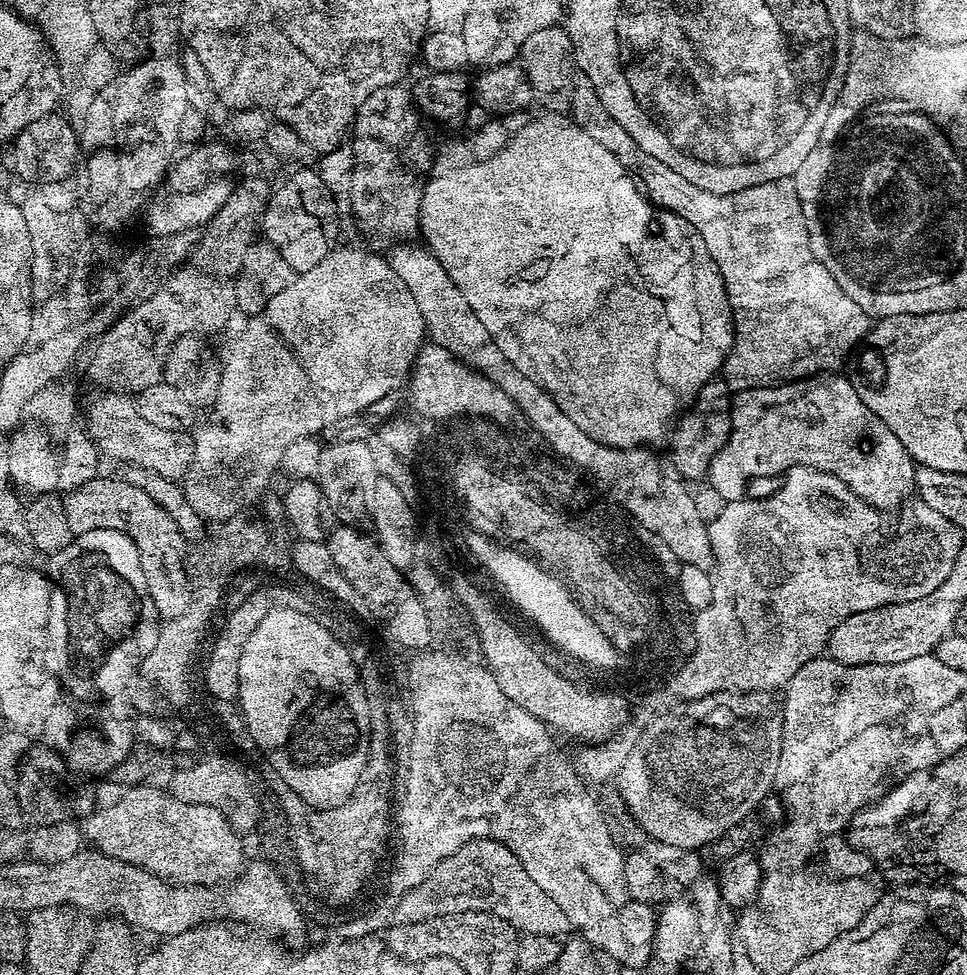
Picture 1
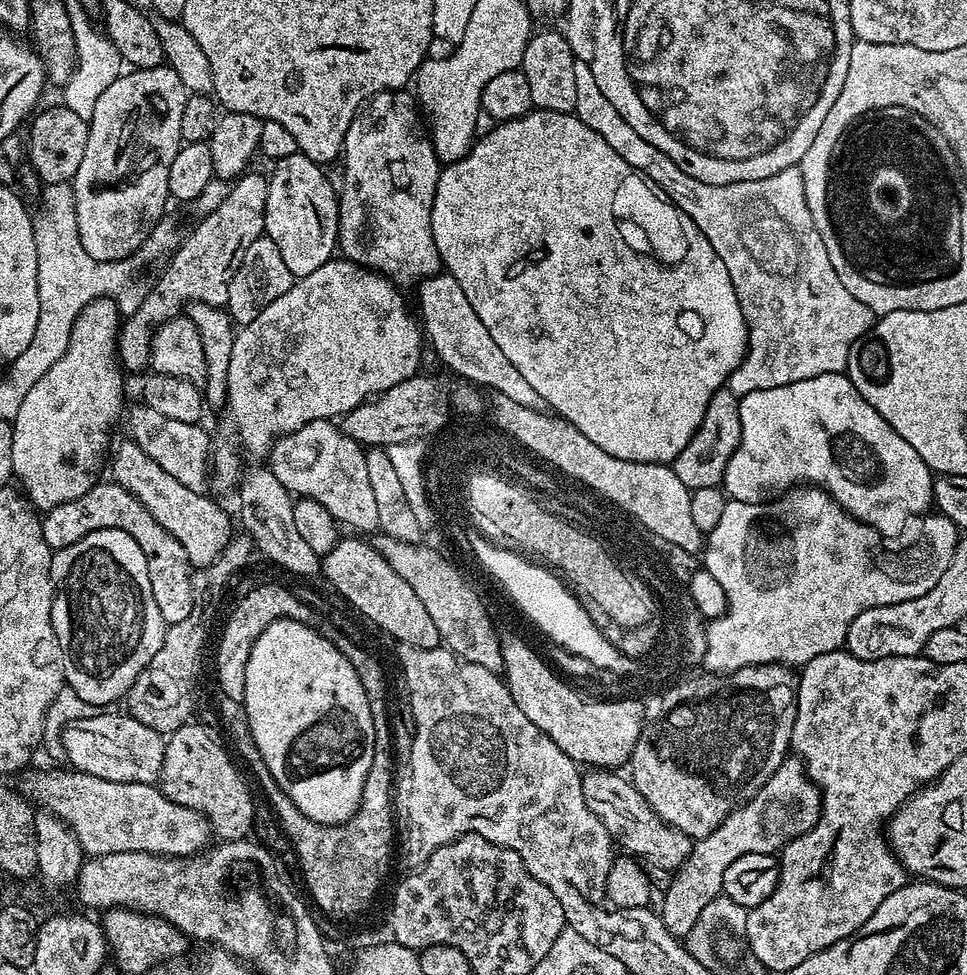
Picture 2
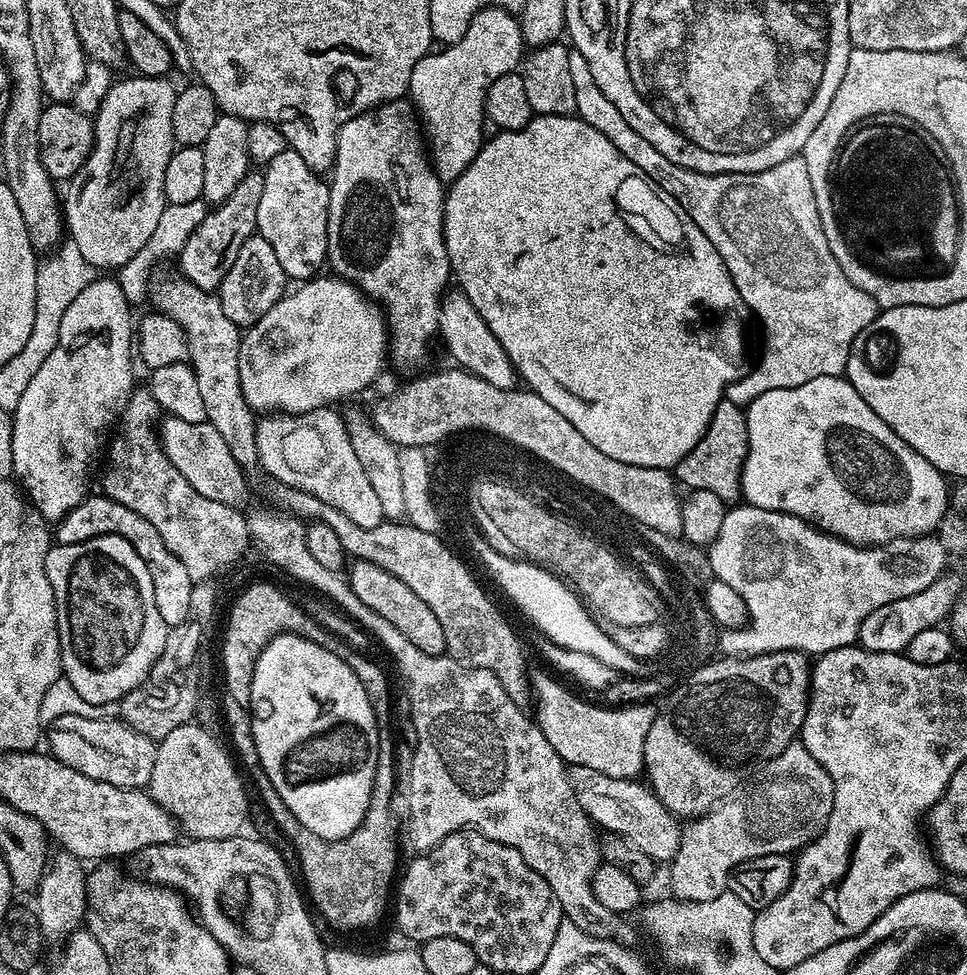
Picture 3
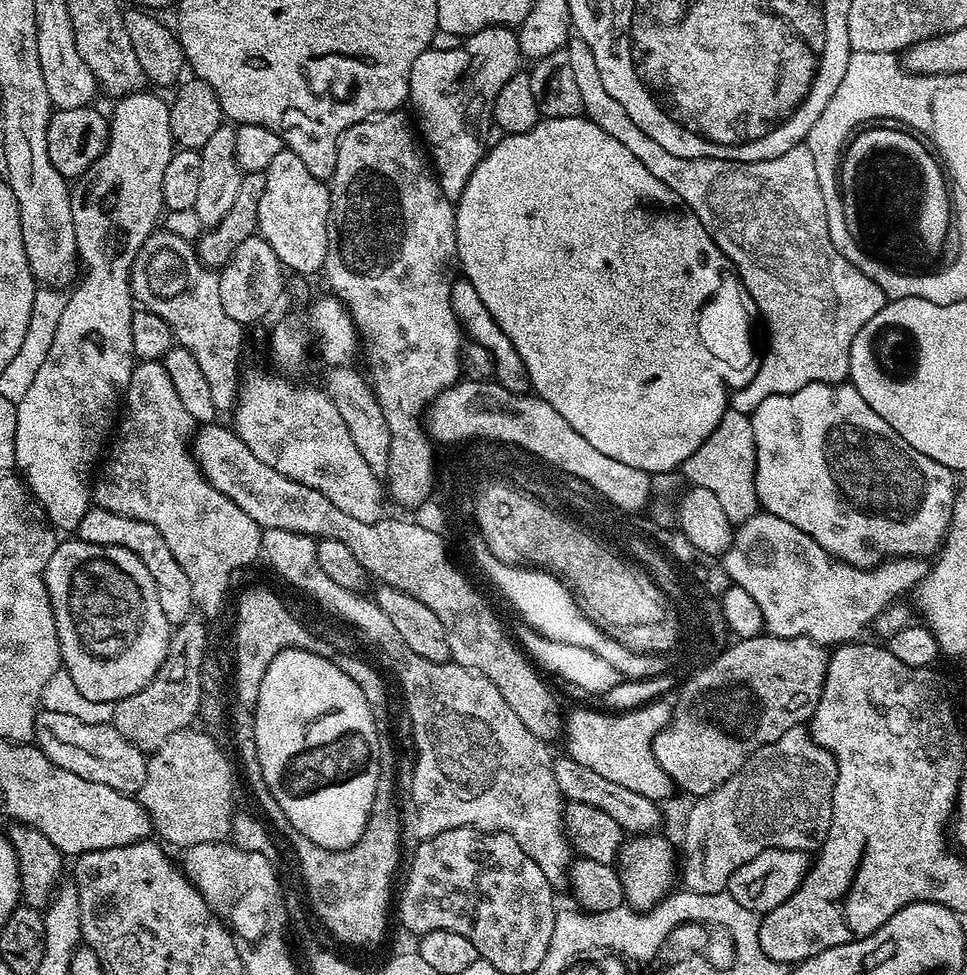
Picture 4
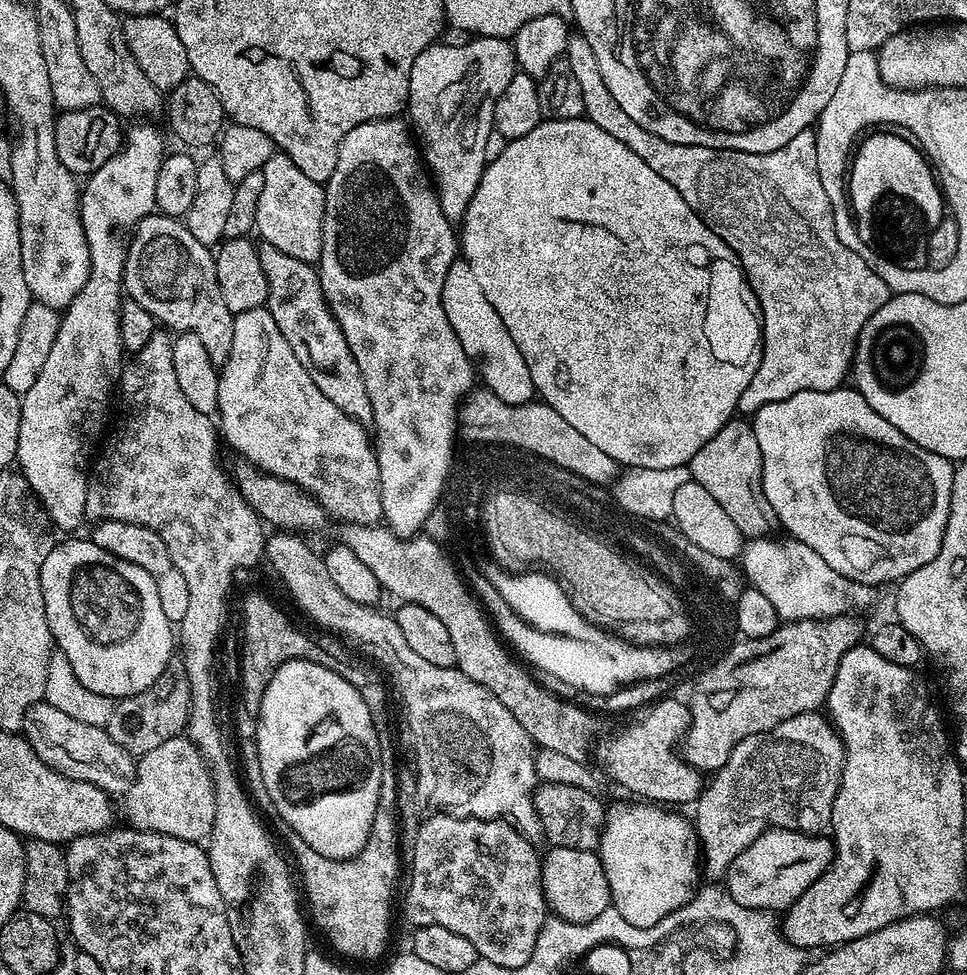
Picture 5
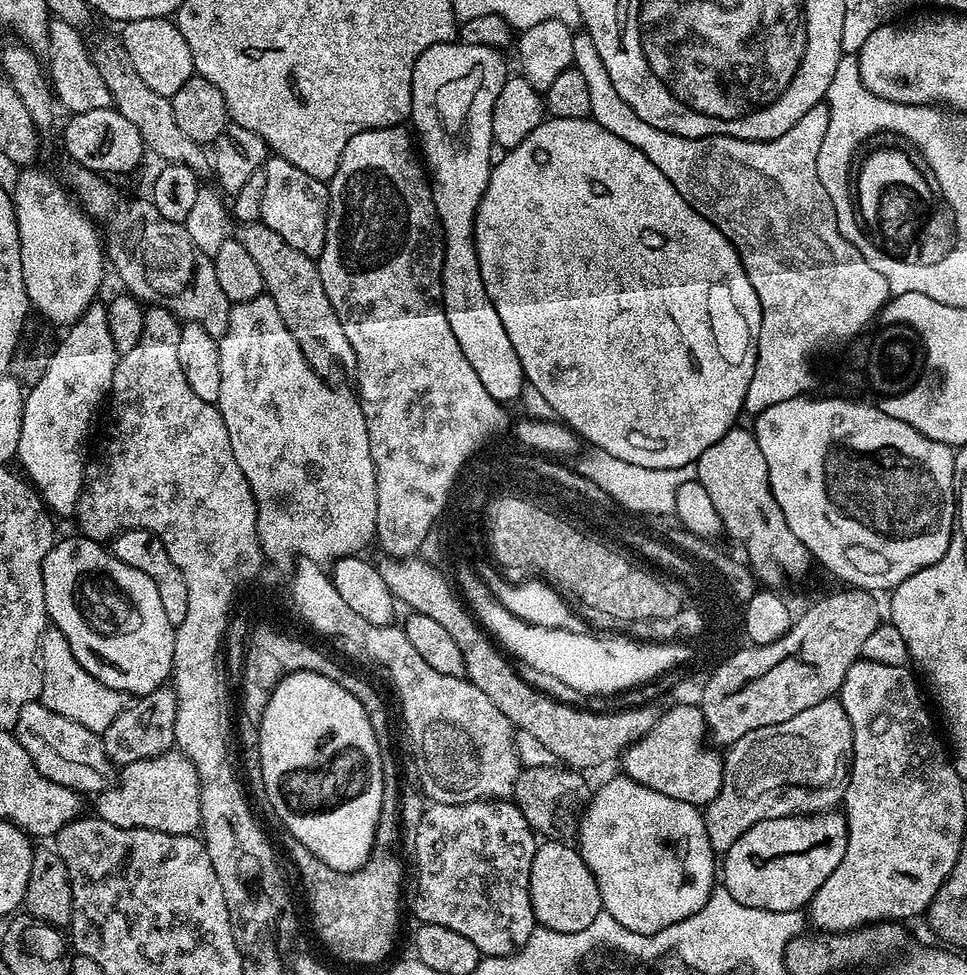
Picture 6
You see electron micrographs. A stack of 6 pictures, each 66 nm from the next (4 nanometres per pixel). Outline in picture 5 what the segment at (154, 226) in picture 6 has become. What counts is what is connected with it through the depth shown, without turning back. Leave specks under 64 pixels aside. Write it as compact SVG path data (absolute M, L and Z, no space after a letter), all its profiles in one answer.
M153 214L136 225L124 263L124 291L127 299L136 300L138 306L150 310L152 317L165 329L176 334L181 332L198 334L202 346L206 346L206 354L210 354L210 358L217 366L224 365L230 354L230 346L234 343L234 314L222 299L222 290L218 290L216 257L213 249L198 242L194 235L190 234L183 219Z

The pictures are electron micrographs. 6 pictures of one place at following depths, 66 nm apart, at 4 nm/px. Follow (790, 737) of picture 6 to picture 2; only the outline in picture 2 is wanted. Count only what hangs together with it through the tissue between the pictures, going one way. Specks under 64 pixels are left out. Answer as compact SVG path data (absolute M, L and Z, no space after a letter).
M786 758L750 800L721 822L718 830L693 843L690 858L669 879L673 880L664 892L664 901L658 905L658 911L670 935L691 937L700 923L702 910L723 893L722 874L726 874L734 858L742 858L746 854L770 856L779 853L791 840L806 834L818 823L821 807L821 789L809 778L803 759Z

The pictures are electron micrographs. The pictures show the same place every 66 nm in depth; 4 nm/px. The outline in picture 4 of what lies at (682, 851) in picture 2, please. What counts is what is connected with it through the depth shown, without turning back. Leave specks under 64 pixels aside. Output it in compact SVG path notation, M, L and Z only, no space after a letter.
M560 754L553 759L554 782L558 782L560 795L565 801L571 803L585 803L586 806L597 807L617 822L625 833L652 834L657 831L660 824L661 805L657 801L646 798L642 794L634 794L634 790L626 790L626 786L618 786L618 782L610 782L602 778L590 766L582 766L582 762L574 762L566 754Z

